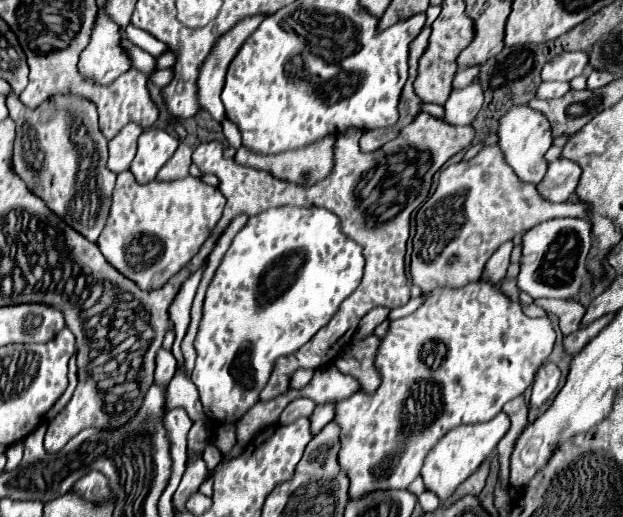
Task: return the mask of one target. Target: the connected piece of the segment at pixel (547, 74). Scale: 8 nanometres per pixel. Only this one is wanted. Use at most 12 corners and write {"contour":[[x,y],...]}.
{"contour":[[564,51],[542,69],[544,81],[570,81],[584,73],[586,51]]}

